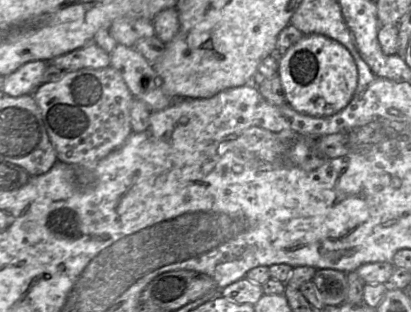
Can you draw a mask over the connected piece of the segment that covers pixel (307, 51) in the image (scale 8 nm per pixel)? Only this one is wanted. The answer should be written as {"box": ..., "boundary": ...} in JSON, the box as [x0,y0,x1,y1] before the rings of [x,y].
{"box":[278,34,358,117],"boundary":[[[307,34],[279,57],[278,75],[287,103],[297,112],[328,117],[343,110],[358,87],[358,68],[350,51],[338,41],[321,34]]]}

